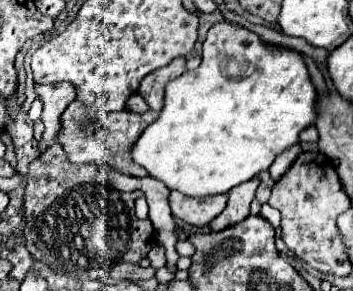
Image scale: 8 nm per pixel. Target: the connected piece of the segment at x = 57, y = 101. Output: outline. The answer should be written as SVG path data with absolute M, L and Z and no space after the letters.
M52 83L52 85L36 85L36 93L44 101L42 121L46 125L46 131L38 145L40 151L46 151L46 147L54 143L54 137L58 137L58 121L62 109L66 109L66 105L76 97L76 89L66 83Z

